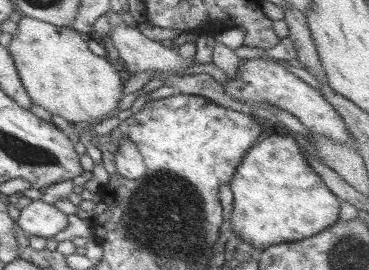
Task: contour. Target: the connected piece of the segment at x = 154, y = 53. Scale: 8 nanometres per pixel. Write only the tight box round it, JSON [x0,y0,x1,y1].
[111,23,195,74]

